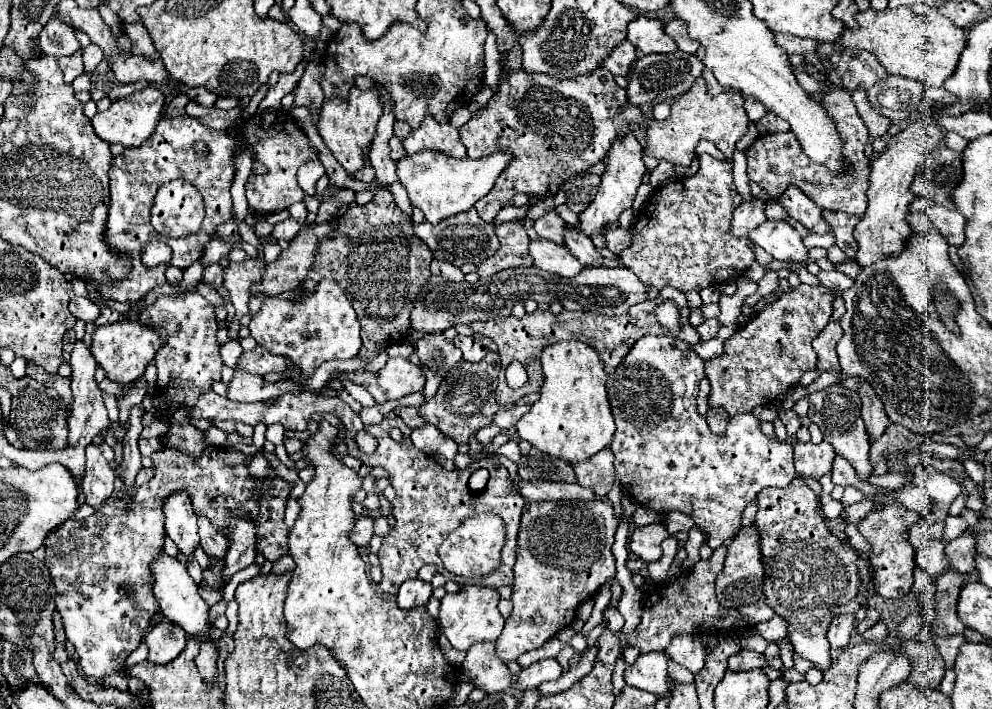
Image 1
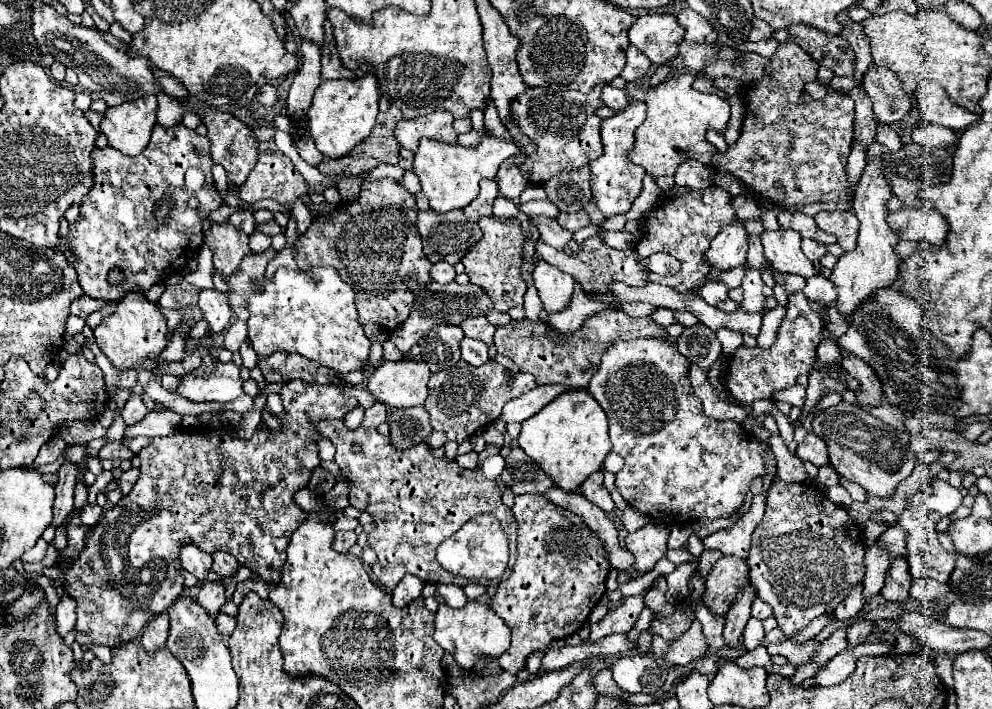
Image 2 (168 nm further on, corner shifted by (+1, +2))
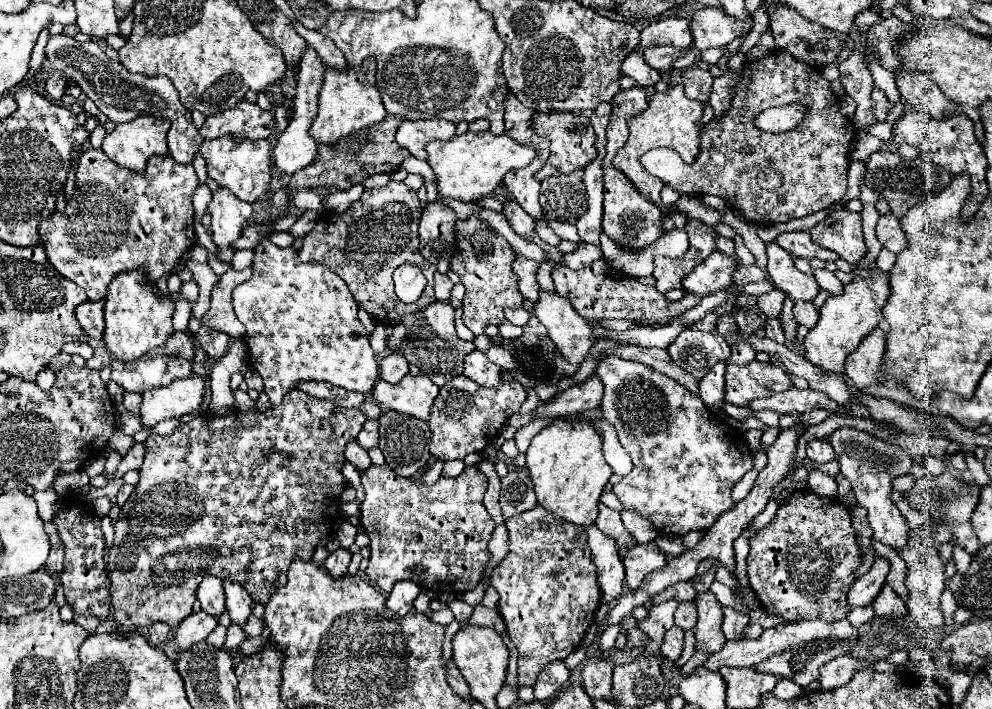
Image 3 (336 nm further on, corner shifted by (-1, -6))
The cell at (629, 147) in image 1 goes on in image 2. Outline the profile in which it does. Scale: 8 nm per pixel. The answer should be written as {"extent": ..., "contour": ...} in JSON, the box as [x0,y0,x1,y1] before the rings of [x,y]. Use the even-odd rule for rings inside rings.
{"extent":[589,98,647,216],"contour":[[[631,98],[625,110],[617,112],[611,118],[601,120],[601,140],[603,140],[605,150],[597,160],[589,162],[589,166],[591,166],[591,190],[595,196],[595,204],[605,216],[627,214],[631,210],[633,200],[641,192],[641,180],[645,176],[645,170],[633,164],[629,156],[625,156],[625,152],[633,148],[633,132],[645,120],[645,116],[647,116],[647,104],[643,100]]]}

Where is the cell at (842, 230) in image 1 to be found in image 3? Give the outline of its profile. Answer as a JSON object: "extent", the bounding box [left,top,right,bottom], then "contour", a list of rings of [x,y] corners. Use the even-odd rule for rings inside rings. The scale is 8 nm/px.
{"extent":[811,210,867,264],"contour":[[[837,210],[827,220],[811,228],[811,238],[815,244],[837,252],[849,264],[861,262],[867,252],[861,232],[861,214],[849,210]]]}

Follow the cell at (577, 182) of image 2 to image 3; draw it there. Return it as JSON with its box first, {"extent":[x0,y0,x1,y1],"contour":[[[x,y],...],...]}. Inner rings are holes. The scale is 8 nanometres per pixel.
{"extent":[541,170,587,222],"contour":[[[583,170],[573,174],[551,176],[541,182],[541,206],[545,216],[551,220],[577,222],[587,212],[587,194],[583,188]]]}

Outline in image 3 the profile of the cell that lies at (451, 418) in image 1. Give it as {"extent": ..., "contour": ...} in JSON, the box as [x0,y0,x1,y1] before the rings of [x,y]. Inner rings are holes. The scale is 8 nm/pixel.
{"extent":[431,374,527,460],"contour":[[[459,374],[441,386],[435,404],[431,406],[431,454],[439,460],[463,460],[469,452],[481,452],[493,438],[499,436],[507,420],[519,412],[527,400],[527,390],[519,382],[501,382],[499,388],[483,388],[471,378]]]}

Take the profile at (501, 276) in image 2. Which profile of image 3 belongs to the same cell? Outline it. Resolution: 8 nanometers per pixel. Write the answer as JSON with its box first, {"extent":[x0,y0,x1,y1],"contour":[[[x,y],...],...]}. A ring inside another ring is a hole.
{"extent":[451,218,523,336],"contour":[[[467,218],[457,220],[455,228],[457,238],[457,250],[451,258],[451,270],[459,274],[463,286],[467,288],[463,298],[463,322],[465,326],[477,336],[483,334],[489,324],[499,326],[505,322],[505,308],[521,308],[523,296],[519,292],[519,278],[515,278],[513,272],[513,260],[515,252],[509,246],[509,242],[495,234],[491,228],[487,228],[479,218]]]}

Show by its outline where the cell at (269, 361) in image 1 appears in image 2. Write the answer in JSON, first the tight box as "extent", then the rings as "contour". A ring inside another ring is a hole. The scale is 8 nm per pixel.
{"extent":[259,352,351,388],"contour":[[[275,352],[275,356],[269,356],[267,360],[259,360],[259,370],[263,372],[267,382],[289,382],[289,380],[303,380],[309,384],[333,384],[337,388],[351,386],[343,376],[337,372],[329,372],[329,368],[305,360],[297,354],[283,354]]]}

